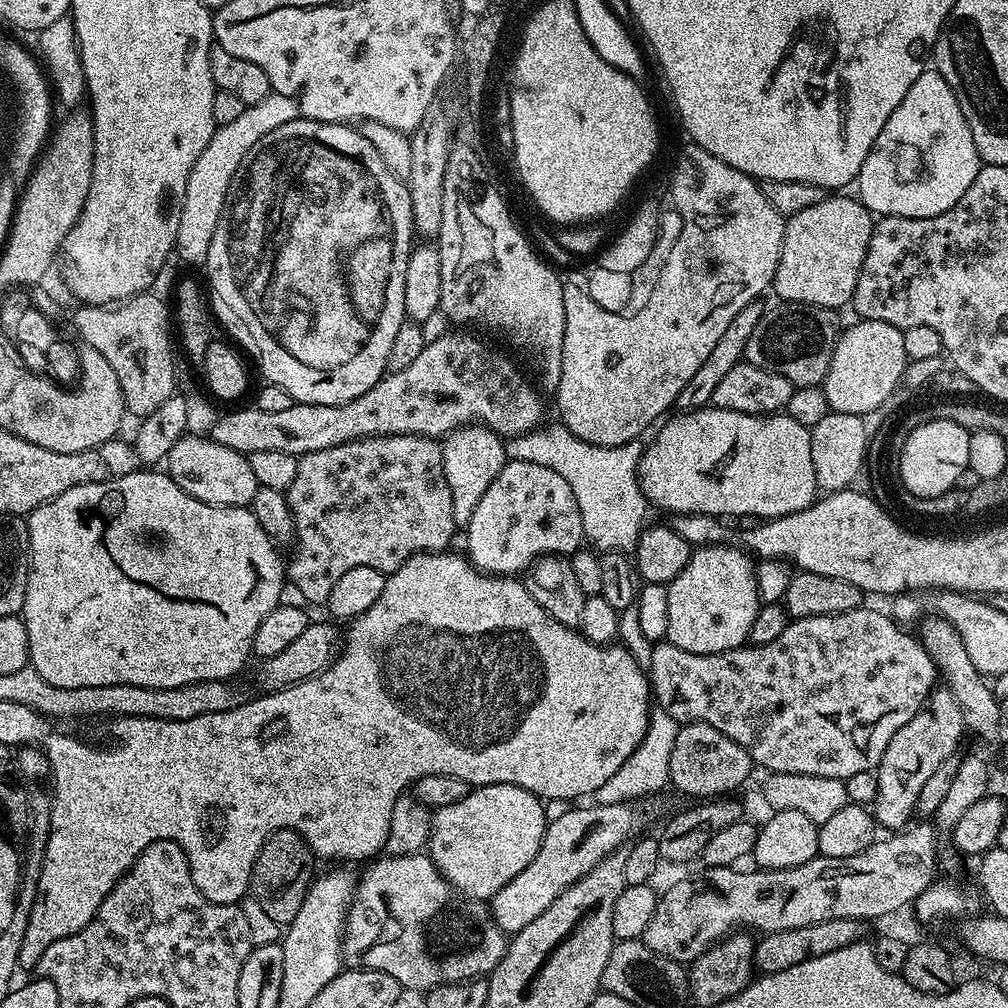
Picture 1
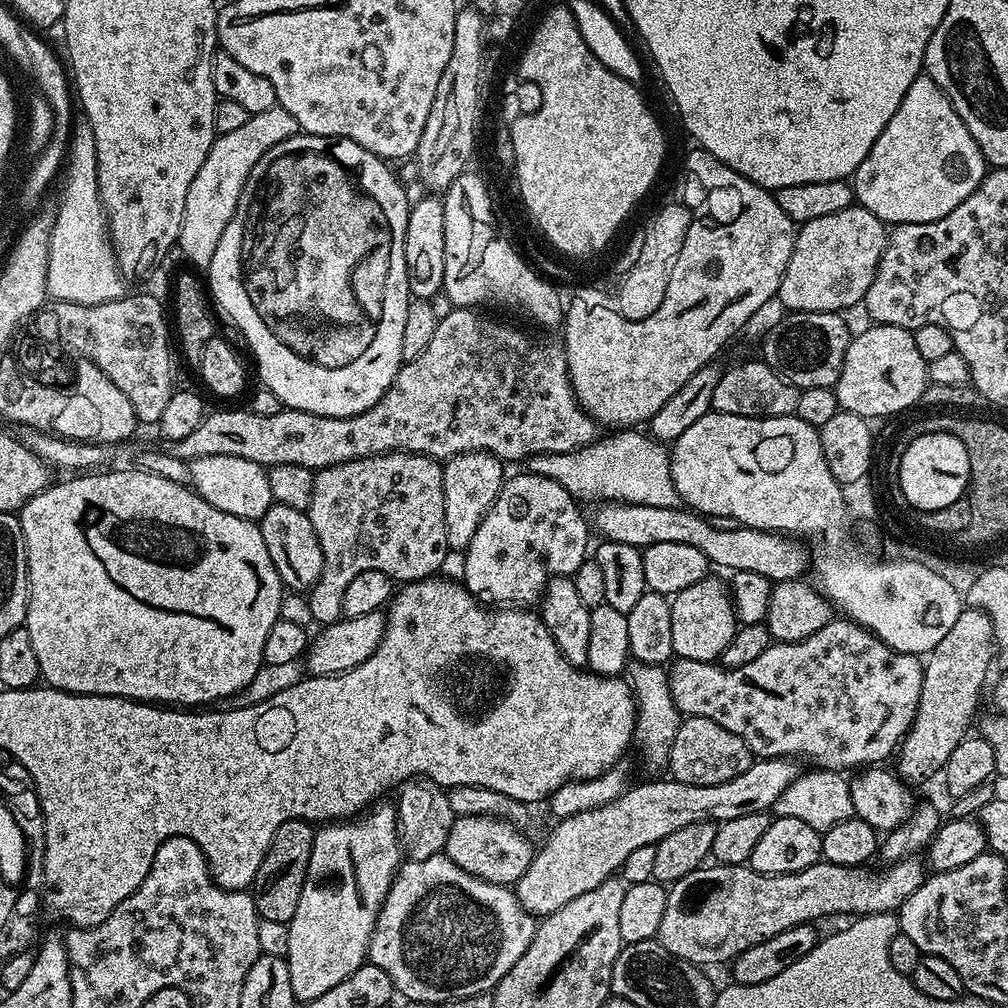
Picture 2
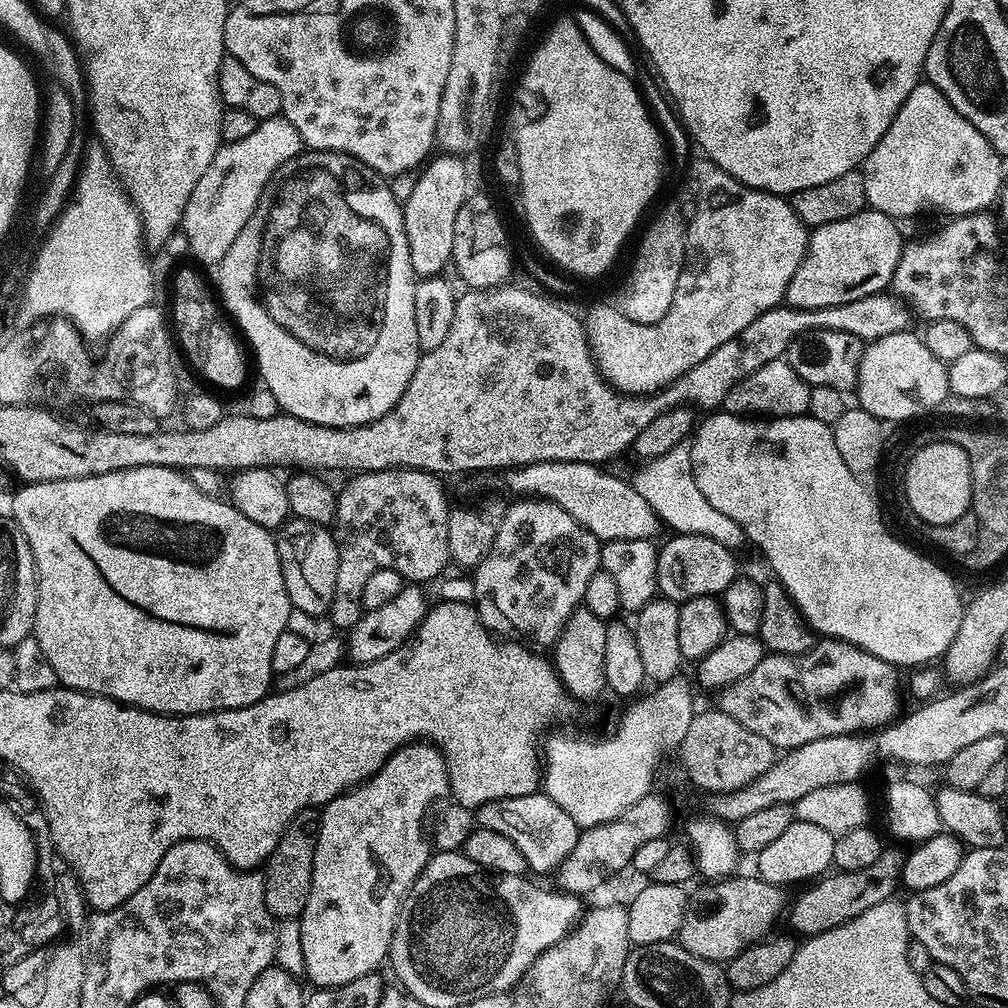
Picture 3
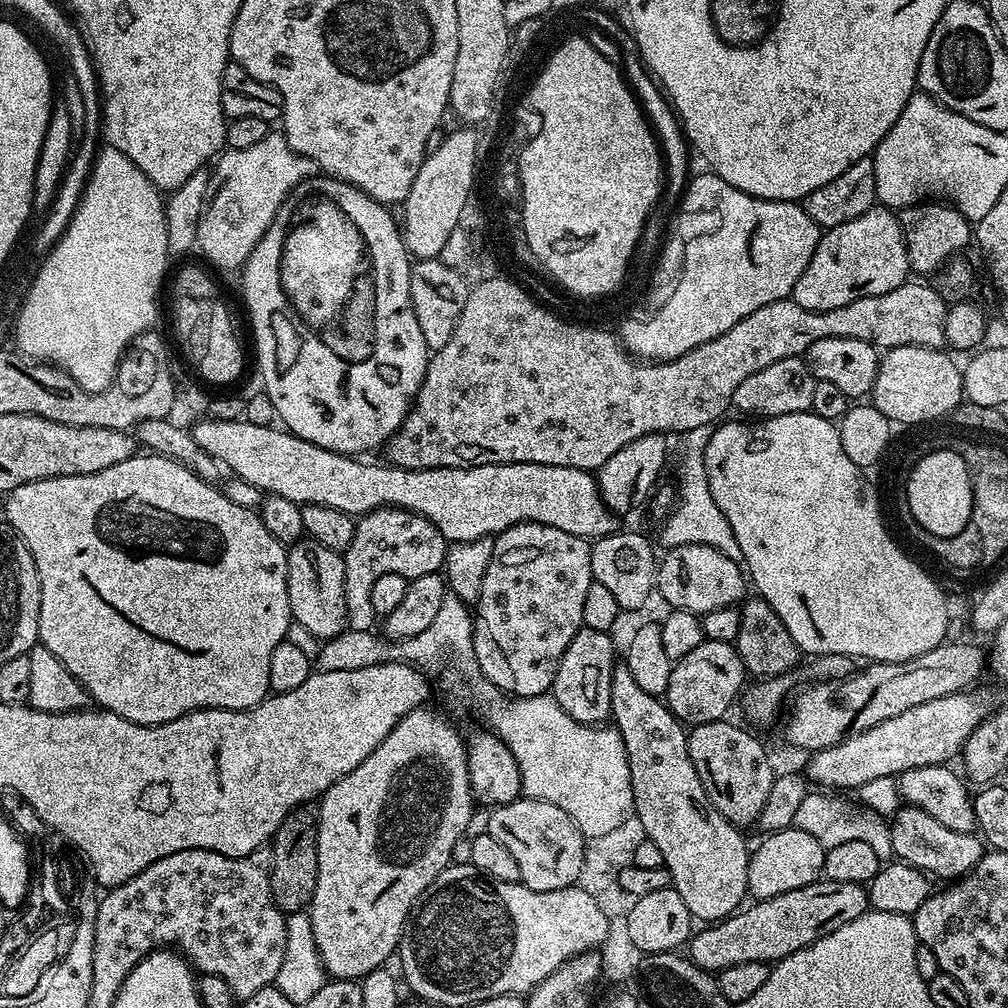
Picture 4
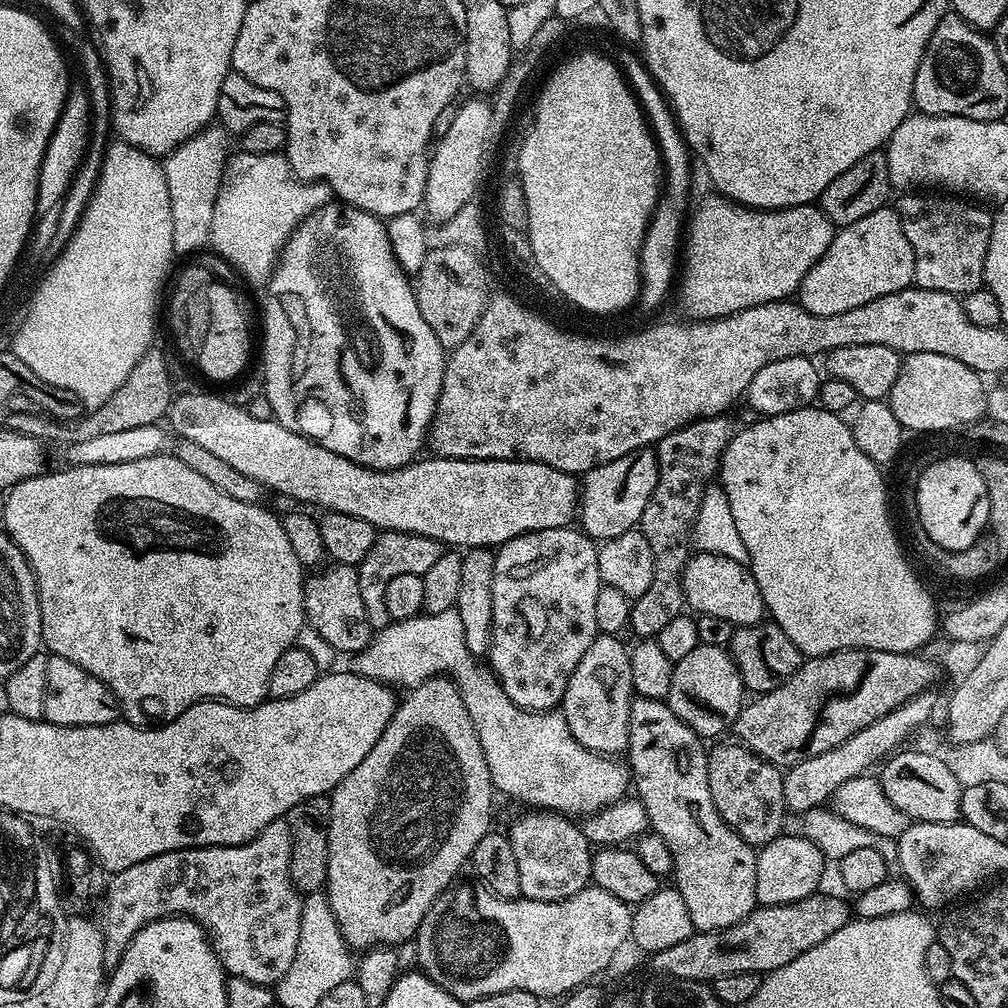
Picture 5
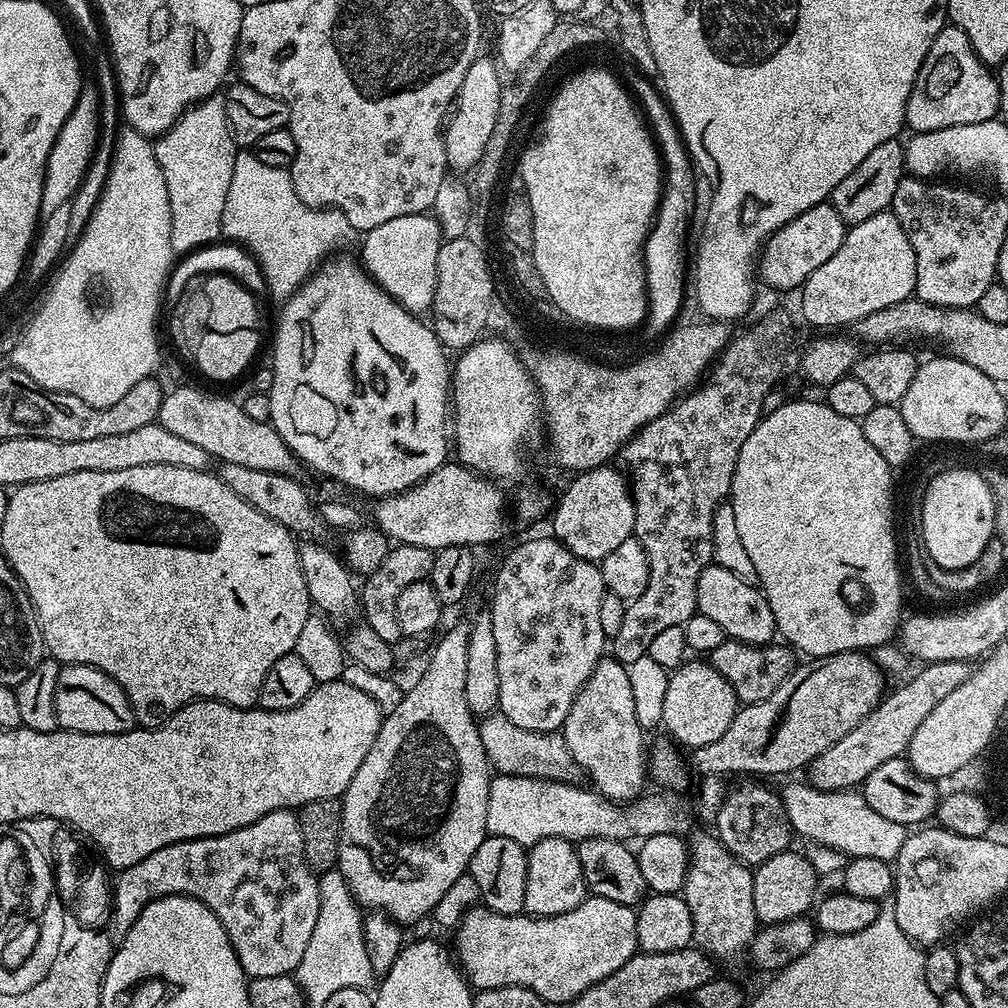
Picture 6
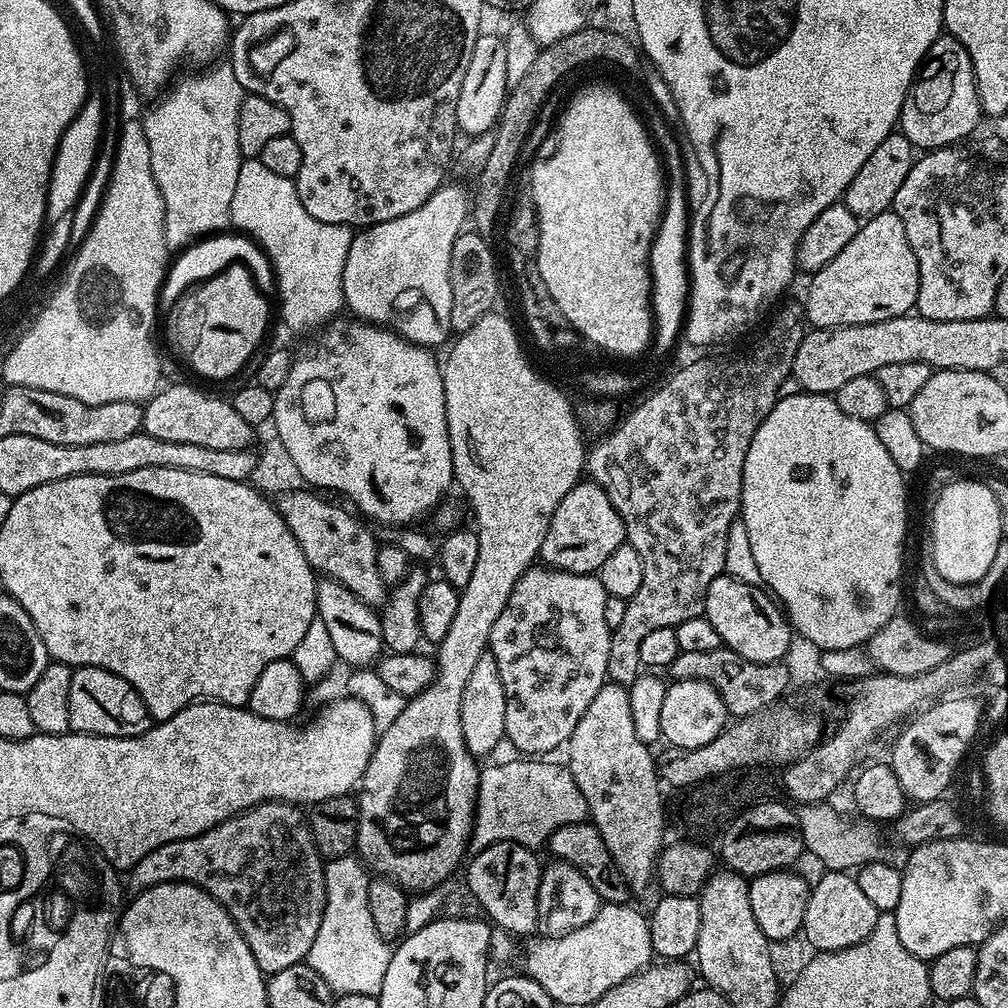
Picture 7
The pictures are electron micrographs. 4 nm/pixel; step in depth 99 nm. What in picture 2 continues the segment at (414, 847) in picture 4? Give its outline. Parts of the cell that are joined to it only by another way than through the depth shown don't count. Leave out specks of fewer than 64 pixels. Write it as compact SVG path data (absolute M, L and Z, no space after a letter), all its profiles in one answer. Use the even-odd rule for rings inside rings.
M380 802L375 805L367 814L359 818L349 818L339 822L328 822L315 829L316 837L314 846L310 854L310 866L306 870L306 882L302 886L302 898L298 898L298 910L294 914L292 921L288 925L290 942L288 943L288 969L290 970L290 990L294 990L297 1001L313 1000L321 994L326 994L326 990L331 990L333 986L338 986L338 982L346 982L354 970L358 970L368 959L368 947L372 938L372 931L376 926L376 915L380 913L382 902L390 890L393 880L396 878L396 870L402 863L402 851L400 849L399 834L396 833L396 809L390 803Z

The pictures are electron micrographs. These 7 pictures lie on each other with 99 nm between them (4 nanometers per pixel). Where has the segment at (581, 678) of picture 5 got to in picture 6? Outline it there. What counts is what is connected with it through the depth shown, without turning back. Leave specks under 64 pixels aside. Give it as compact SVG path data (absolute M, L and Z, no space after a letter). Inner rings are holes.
M602 658L594 666L594 674L566 714L562 735L577 769L592 779L591 787L613 802L631 802L645 795L646 744L645 729L634 714L634 697L630 690L628 669L617 660Z

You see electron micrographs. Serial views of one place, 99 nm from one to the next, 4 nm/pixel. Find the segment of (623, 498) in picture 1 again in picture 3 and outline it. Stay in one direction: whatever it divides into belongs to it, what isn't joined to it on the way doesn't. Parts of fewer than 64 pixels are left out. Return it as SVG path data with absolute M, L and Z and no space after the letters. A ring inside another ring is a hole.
M685 442L674 446L666 450L666 454L639 466L641 468L637 470L636 477L631 477L630 483L638 494L642 494L642 498L646 498L650 510L663 527L665 524L666 527L672 528L668 530L676 534L698 534L702 538L714 538L714 542L722 542L722 546L733 550L745 547L744 532L738 526L738 522L714 510L714 506L710 506L697 493L696 483L692 477L691 443Z

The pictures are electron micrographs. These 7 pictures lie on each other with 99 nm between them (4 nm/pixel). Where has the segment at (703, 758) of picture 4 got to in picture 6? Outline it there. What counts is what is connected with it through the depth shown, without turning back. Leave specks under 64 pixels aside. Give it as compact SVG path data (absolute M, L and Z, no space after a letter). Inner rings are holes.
M740 784L736 789L725 795L723 802L714 821L715 835L728 847L730 854L734 854L741 862L749 866L755 866L774 858L774 854L782 854L789 851L791 840L794 840L794 833L790 822L786 818L784 803L780 801L775 791L763 788L760 784Z

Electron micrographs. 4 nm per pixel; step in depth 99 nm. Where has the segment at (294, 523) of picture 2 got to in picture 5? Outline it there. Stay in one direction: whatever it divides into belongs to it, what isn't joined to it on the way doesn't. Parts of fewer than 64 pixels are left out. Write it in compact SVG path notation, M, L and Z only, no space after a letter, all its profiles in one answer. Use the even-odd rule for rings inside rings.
M333 563L331 566L307 577L304 582L304 614L307 623L330 646L334 646L337 654L355 654L371 642L374 629L366 618L366 606L362 606L362 593L358 587L358 574L356 568L350 564ZM332 567L332 568L328 568ZM328 568L328 569L327 569ZM324 571L325 572L320 572Z

